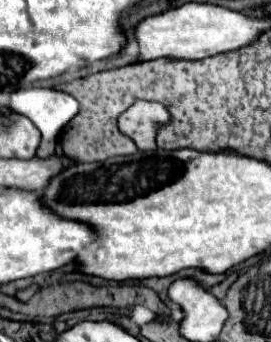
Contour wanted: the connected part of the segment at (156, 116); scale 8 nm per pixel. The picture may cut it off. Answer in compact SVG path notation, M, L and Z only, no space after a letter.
M135 102L119 116L119 130L129 136L139 150L155 150L157 130L169 122L169 112L157 102Z

